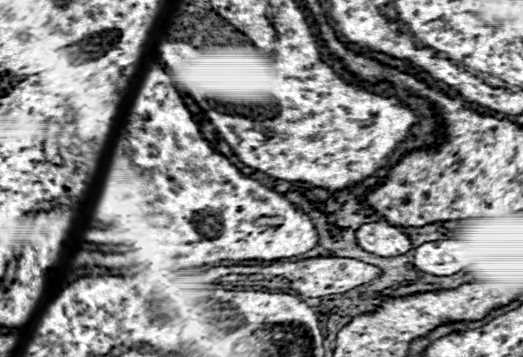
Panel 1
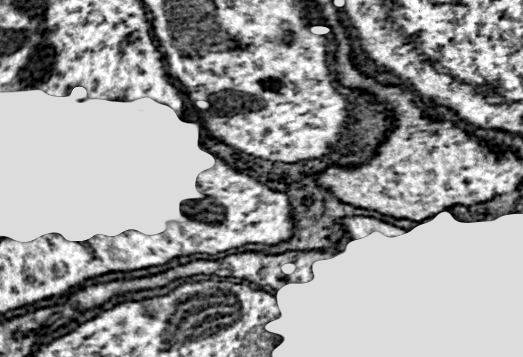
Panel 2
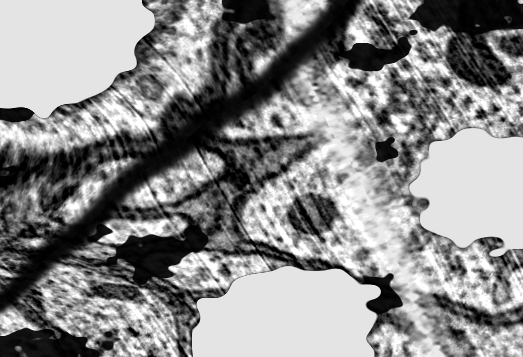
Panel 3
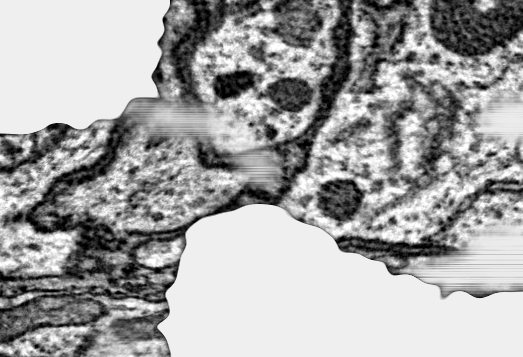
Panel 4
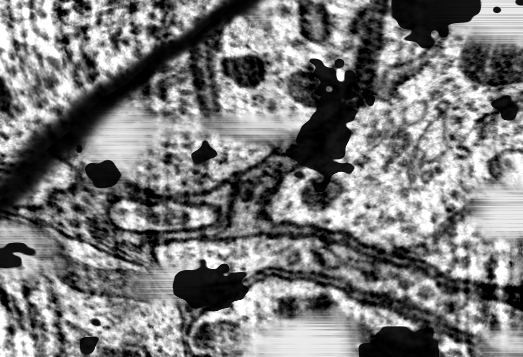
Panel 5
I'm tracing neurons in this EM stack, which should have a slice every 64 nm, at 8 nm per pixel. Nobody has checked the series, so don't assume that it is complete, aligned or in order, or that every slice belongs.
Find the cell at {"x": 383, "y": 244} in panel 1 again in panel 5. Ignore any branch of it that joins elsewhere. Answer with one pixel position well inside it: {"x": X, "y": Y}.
{"x": 133, "y": 216}

